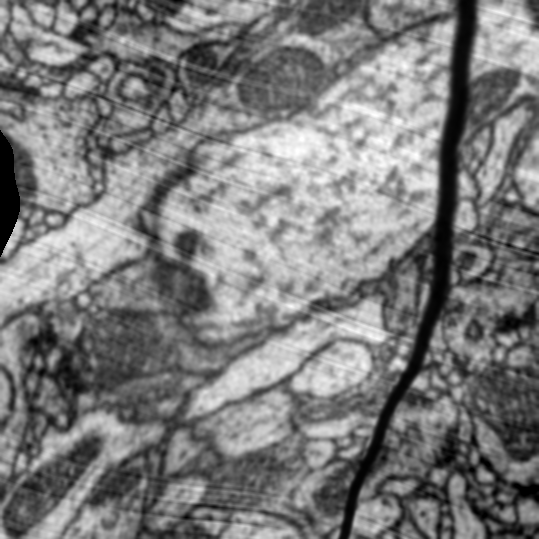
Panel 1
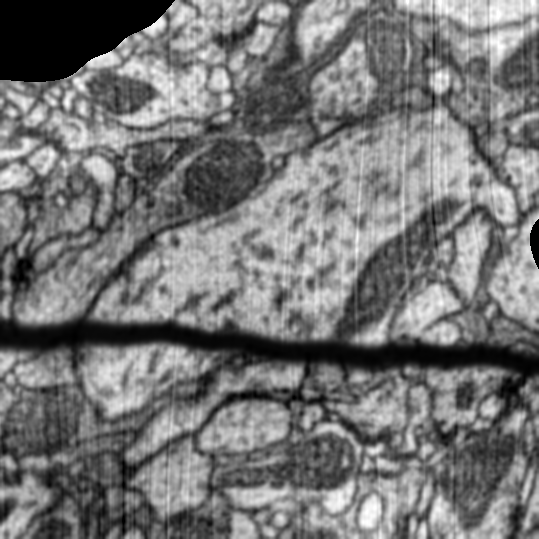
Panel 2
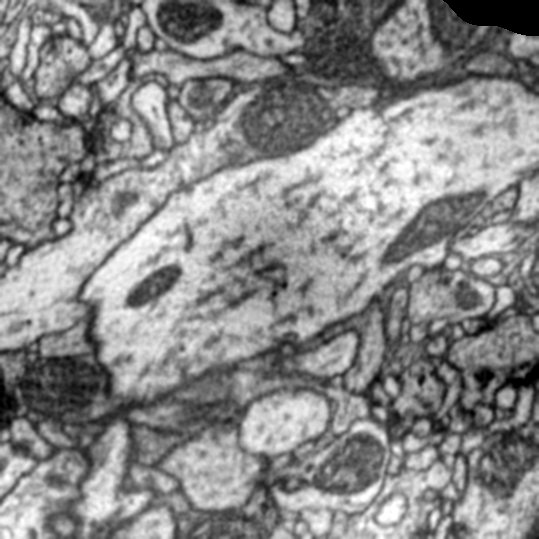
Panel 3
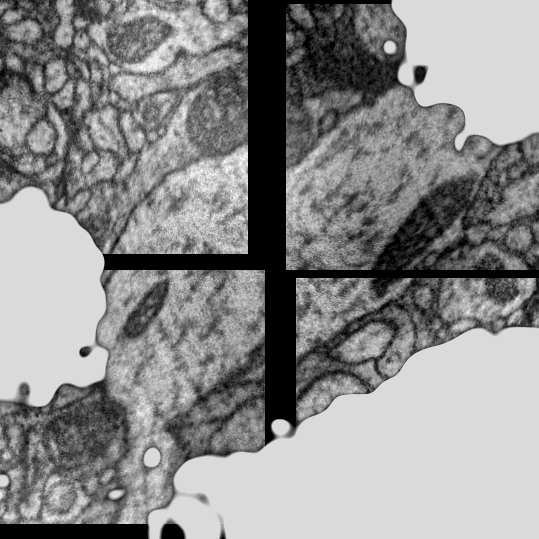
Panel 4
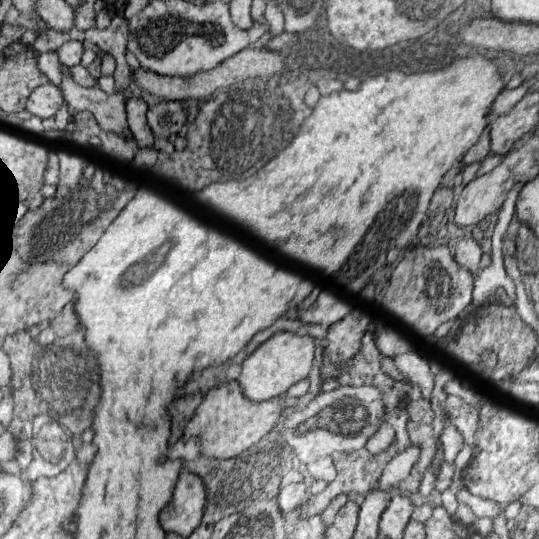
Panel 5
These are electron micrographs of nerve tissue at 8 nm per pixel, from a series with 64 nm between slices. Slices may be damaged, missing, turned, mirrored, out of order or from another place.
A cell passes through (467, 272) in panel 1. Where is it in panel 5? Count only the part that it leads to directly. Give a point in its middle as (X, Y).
(422, 294)

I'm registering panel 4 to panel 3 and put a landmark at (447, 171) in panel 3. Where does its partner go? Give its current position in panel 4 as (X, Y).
(441, 153)

